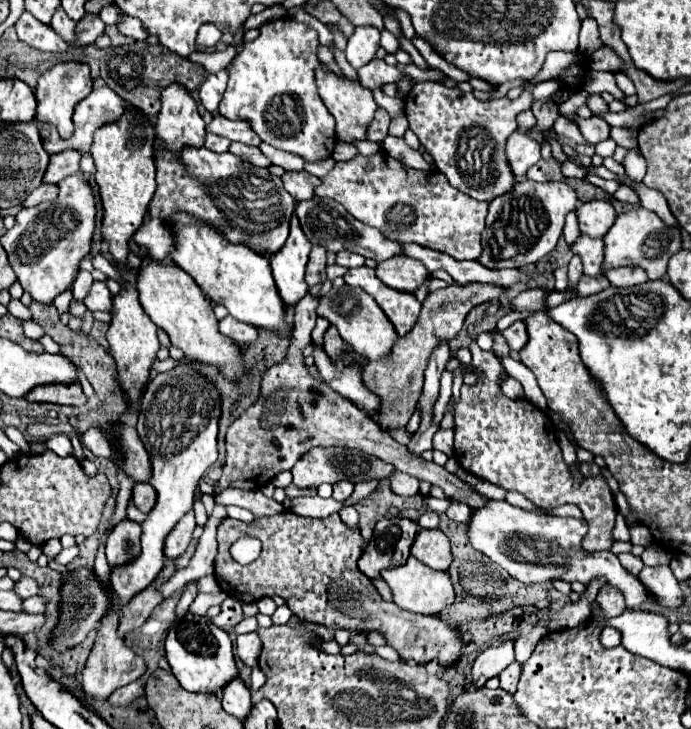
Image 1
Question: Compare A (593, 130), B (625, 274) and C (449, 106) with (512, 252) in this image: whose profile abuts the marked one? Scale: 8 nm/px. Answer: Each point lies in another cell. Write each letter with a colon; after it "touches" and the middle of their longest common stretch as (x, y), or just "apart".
A: apart
B: apart
C: touches (504, 193)

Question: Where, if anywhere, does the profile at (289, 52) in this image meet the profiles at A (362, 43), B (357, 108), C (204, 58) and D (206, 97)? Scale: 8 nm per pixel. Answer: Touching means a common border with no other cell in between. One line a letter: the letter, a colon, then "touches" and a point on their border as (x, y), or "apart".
A: apart
B: touches (323, 102)
C: touches (231, 60)
D: touches (225, 89)

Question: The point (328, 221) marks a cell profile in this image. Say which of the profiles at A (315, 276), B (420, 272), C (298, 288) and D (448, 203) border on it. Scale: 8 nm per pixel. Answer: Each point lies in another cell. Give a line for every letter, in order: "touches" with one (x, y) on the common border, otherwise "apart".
A: touches (321, 245)
B: touches (390, 257)
C: touches (302, 229)
D: touches (357, 218)

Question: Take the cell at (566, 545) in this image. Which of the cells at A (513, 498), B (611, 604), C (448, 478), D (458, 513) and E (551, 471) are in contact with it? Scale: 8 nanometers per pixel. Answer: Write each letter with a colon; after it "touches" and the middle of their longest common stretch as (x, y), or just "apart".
A: touches (525, 509)
B: touches (621, 593)
C: touches (482, 505)
D: touches (471, 516)
E: touches (584, 539)

